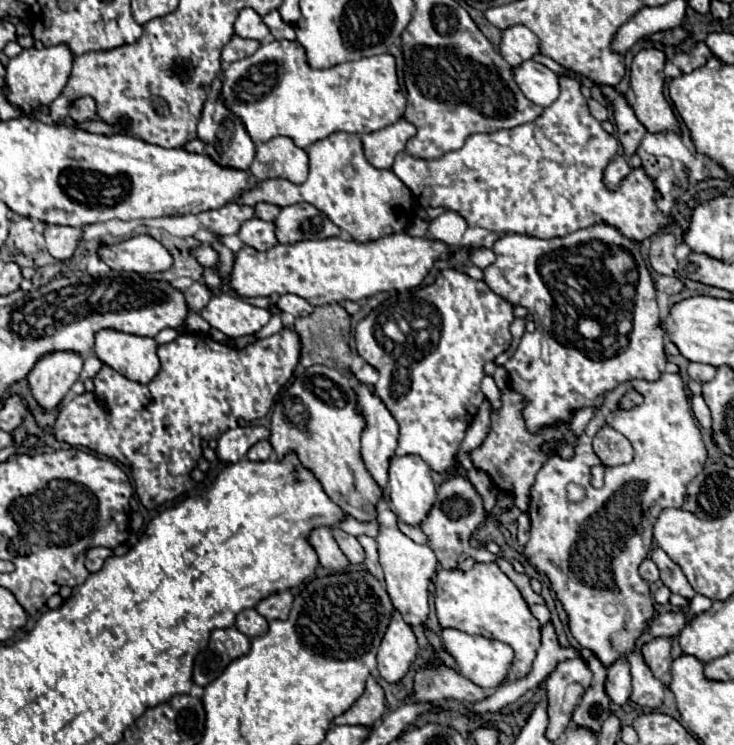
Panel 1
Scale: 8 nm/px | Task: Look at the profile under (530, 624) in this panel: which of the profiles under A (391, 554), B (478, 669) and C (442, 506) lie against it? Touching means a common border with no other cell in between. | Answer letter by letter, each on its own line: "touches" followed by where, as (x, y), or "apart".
A: touches (434, 575)
B: touches (491, 638)
C: touches (486, 562)

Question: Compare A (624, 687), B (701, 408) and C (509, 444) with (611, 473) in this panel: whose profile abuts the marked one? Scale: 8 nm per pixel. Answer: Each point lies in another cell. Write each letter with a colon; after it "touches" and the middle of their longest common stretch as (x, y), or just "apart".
A: touches (629, 672)
B: touches (692, 412)
C: touches (534, 482)

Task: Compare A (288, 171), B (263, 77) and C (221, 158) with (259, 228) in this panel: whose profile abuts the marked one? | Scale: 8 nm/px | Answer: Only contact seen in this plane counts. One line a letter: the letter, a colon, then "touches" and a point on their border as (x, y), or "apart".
A: apart
B: apart
C: apart

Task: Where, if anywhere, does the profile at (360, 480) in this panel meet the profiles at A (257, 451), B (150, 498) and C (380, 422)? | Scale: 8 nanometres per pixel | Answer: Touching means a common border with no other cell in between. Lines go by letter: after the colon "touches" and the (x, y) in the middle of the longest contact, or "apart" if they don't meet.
A: touches (272, 447)
B: touches (273, 403)
C: touches (361, 439)

